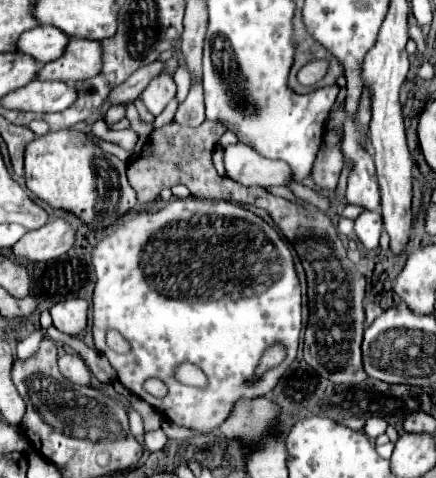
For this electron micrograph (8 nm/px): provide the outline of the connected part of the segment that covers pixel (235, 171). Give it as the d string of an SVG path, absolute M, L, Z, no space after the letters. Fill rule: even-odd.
M238 142L224 148L226 176L244 186L286 186L292 180L282 160L268 160L250 146Z

